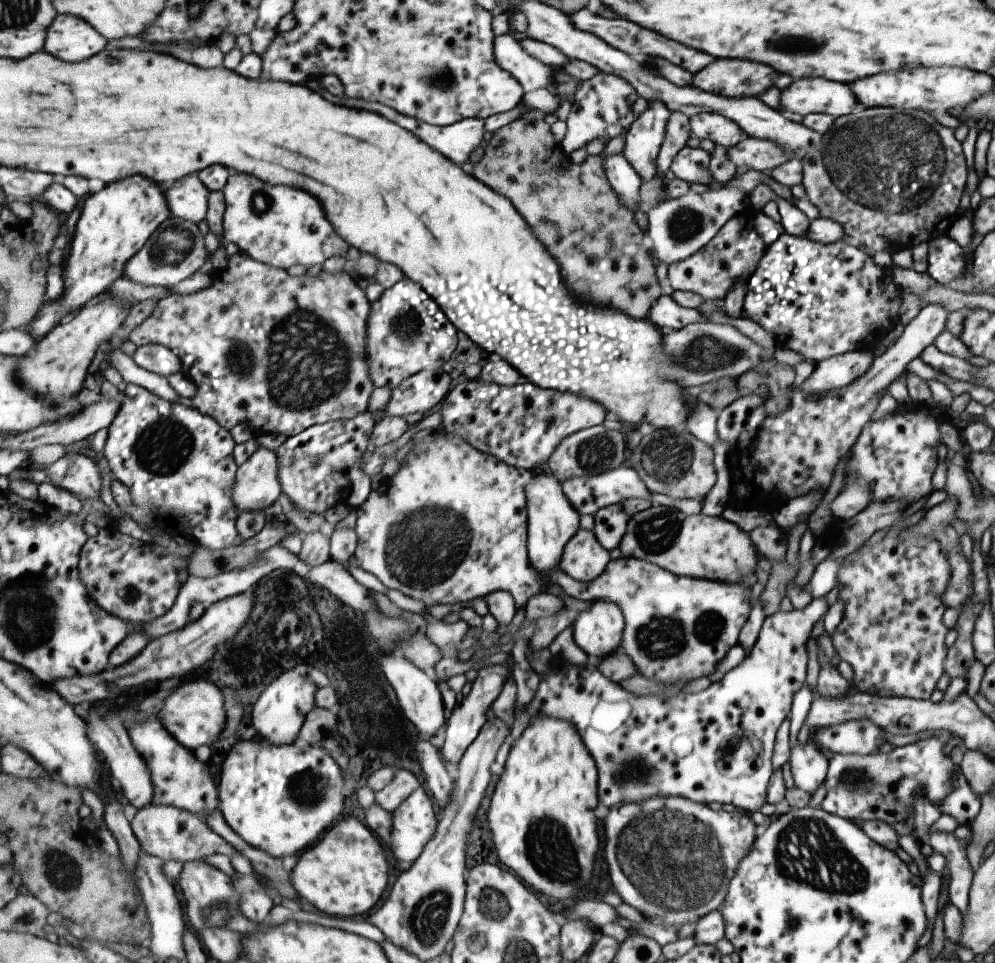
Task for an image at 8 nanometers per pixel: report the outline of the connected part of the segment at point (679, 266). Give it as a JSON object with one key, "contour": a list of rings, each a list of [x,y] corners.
{"contour":[[[742,216],[731,217],[717,234],[703,246],[679,262],[668,264],[668,286],[674,291],[689,291],[699,295],[705,302],[724,300],[727,291],[737,280],[745,280],[755,270],[766,246],[754,227],[745,224]]]}

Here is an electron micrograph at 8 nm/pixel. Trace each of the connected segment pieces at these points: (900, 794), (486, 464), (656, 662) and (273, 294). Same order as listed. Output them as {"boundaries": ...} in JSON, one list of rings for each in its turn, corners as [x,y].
{"boundaries":[[[[934,734],[914,743],[894,747],[890,752],[875,752],[866,755],[834,754],[826,761],[826,777],[822,782],[826,794],[820,803],[821,808],[825,812],[840,816],[848,821],[883,821],[888,825],[898,827],[910,820],[917,790],[919,797],[937,807],[946,795],[954,791],[954,775],[959,770],[958,760],[942,753],[943,745],[944,742],[937,740]]],[[[441,424],[436,430],[430,432],[430,451],[417,456],[416,449],[411,450],[405,459],[406,466],[392,477],[386,477],[382,485],[372,491],[366,501],[359,506],[356,520],[356,533],[359,544],[356,548],[355,557],[360,567],[369,571],[387,588],[397,589],[404,595],[417,600],[422,600],[426,607],[435,604],[457,604],[457,602],[471,602],[476,598],[485,598],[488,594],[497,591],[507,591],[513,594],[515,600],[515,616],[520,610],[525,611],[528,600],[541,593],[541,578],[539,578],[539,567],[531,564],[528,553],[528,492],[527,483],[530,472],[527,469],[520,469],[518,466],[499,460],[493,455],[481,452],[472,447],[471,444],[463,442],[462,438],[449,427]]],[[[621,556],[610,560],[601,575],[587,582],[575,580],[557,567],[550,572],[550,579],[573,598],[588,601],[599,597],[615,601],[625,618],[621,642],[623,652],[630,658],[637,674],[655,680],[665,696],[675,694],[689,680],[709,676],[718,668],[726,652],[737,644],[739,630],[745,624],[750,609],[750,589],[747,587],[672,574],[656,564],[635,557]]],[[[241,250],[229,256],[227,266],[216,272],[213,280],[201,290],[189,294],[175,293],[157,301],[153,312],[129,335],[129,341],[137,348],[147,344],[163,345],[177,353],[183,365],[182,373],[196,386],[195,396],[189,401],[191,406],[198,408],[204,415],[215,417],[223,428],[232,429],[235,425],[245,423],[254,428],[256,435],[285,434],[287,438],[321,423],[352,419],[358,414],[365,414],[371,392],[376,386],[371,380],[367,362],[373,304],[367,300],[362,281],[355,281],[345,271],[331,274],[322,269],[316,275],[303,273],[291,276],[286,269],[255,260]]]]}

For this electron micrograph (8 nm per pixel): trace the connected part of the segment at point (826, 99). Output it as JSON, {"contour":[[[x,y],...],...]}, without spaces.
{"contour":[[[823,77],[794,79],[787,88],[780,90],[779,102],[779,112],[788,110],[799,116],[809,113],[825,113],[835,118],[855,110],[854,96],[851,94],[849,85],[828,81]]]}

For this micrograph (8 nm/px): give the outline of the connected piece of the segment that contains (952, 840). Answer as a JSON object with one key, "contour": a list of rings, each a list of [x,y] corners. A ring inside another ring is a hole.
{"contour":[[[930,832],[927,834],[926,841],[926,848],[939,852],[947,863],[947,868],[949,868],[948,900],[960,910],[962,915],[972,881],[972,868],[967,860],[966,846],[959,842],[953,832]]]}

